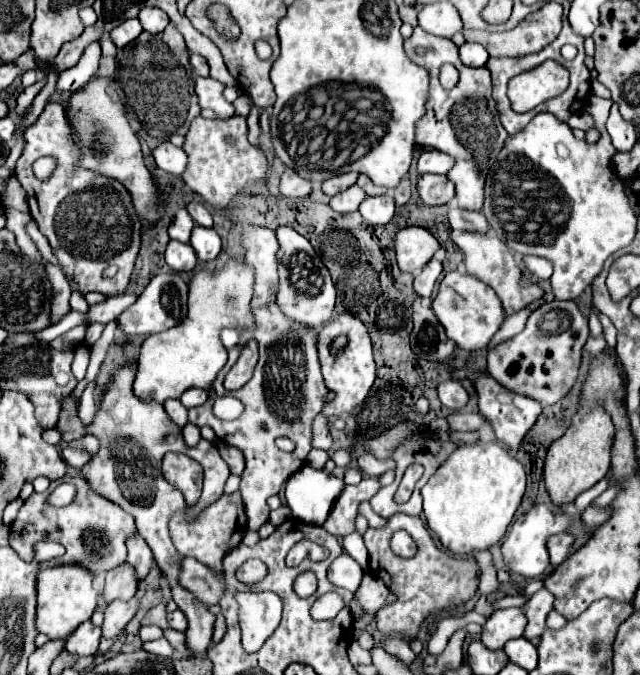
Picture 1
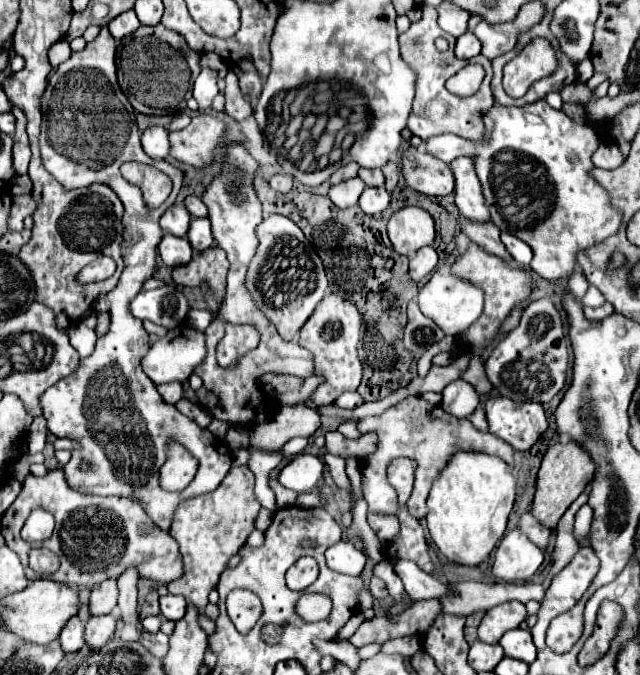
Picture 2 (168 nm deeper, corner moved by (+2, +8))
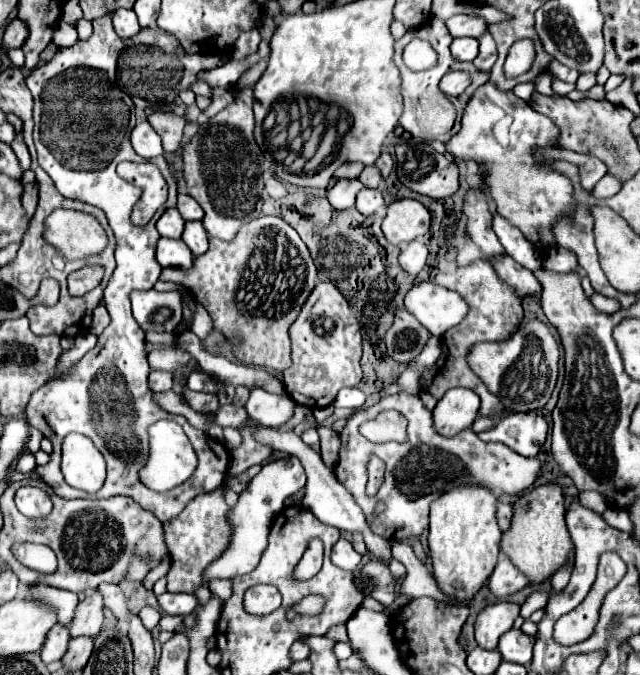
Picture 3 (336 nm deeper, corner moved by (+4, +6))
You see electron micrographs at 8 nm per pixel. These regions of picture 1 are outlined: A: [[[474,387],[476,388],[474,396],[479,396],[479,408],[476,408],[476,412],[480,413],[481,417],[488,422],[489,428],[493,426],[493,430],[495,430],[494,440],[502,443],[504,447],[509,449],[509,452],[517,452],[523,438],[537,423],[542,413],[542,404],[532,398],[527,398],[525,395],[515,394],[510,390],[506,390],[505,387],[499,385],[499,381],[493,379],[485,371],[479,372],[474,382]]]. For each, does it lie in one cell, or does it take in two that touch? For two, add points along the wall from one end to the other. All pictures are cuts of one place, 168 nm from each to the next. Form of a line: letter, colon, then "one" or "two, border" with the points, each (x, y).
A: one

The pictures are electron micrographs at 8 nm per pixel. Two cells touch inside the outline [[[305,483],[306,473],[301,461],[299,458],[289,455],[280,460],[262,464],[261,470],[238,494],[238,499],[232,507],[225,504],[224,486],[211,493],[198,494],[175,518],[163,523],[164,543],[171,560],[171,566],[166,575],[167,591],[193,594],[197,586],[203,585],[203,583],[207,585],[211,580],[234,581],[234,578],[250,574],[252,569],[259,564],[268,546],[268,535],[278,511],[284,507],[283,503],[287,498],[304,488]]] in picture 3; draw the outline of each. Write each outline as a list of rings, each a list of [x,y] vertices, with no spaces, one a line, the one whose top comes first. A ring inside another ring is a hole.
[[[289,455],[262,464],[261,470],[238,494],[235,505],[229,509],[227,521],[231,528],[231,539],[227,548],[223,549],[223,554],[204,569],[203,580],[206,585],[211,580],[234,581],[234,578],[250,574],[257,567],[268,546],[268,535],[274,518],[284,507],[285,500],[303,489],[305,483],[306,473],[297,457]]]
[[[224,486],[211,493],[198,494],[175,518],[163,523],[164,543],[171,560],[166,575],[168,592],[193,594],[195,588],[204,583],[204,569],[227,548],[231,539],[227,521],[230,506],[225,504],[223,490]]]

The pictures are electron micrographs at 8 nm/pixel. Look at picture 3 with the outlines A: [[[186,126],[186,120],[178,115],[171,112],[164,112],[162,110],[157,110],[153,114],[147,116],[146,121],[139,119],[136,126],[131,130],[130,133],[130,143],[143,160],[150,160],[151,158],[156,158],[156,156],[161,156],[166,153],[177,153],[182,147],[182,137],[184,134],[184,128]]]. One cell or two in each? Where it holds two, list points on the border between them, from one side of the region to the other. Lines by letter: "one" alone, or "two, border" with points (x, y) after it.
A: two, border (146, 121), (149, 122), (158, 135), (164, 151)

